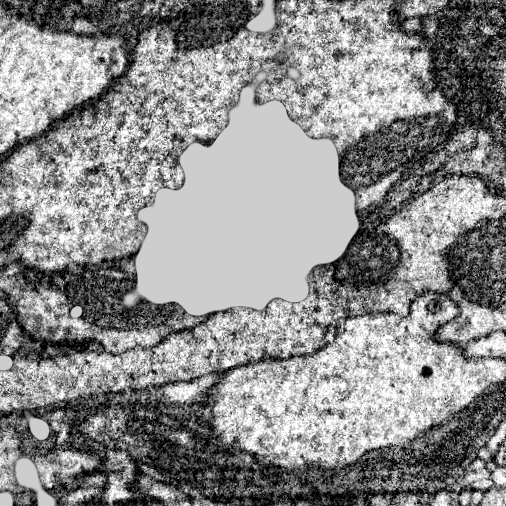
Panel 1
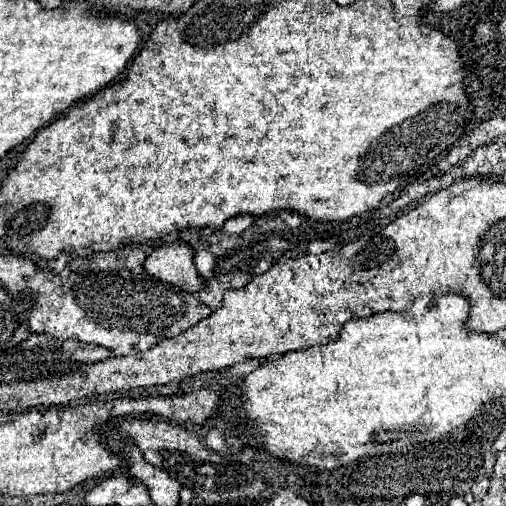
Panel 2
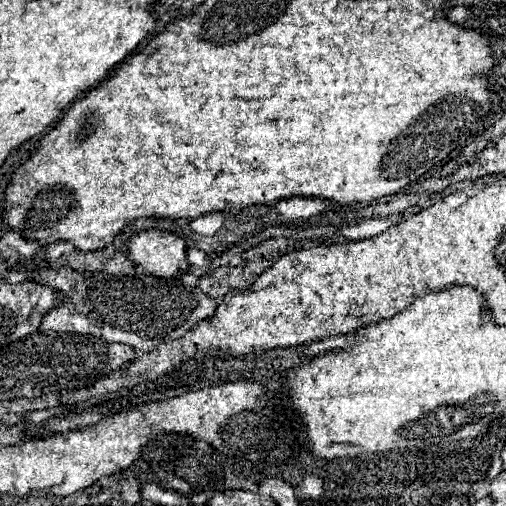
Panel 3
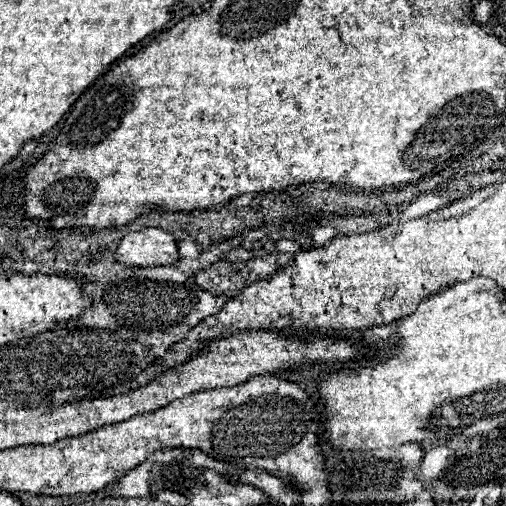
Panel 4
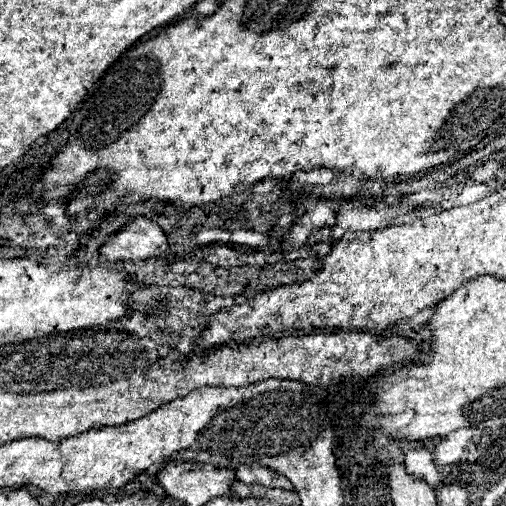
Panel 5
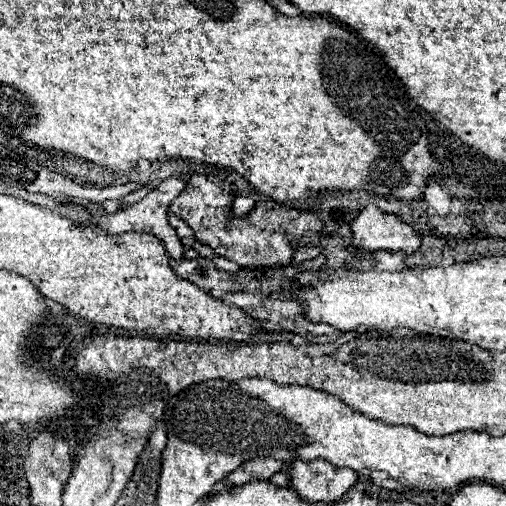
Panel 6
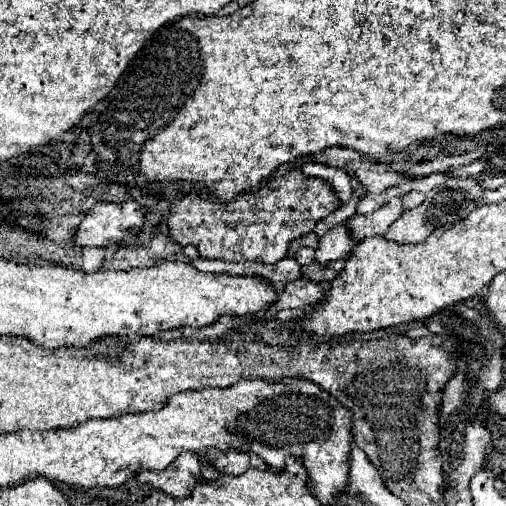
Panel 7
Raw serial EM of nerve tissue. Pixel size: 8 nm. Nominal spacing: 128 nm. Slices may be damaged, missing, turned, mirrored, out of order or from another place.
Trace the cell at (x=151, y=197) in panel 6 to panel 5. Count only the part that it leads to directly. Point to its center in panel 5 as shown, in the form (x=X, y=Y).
(x=354, y=216)

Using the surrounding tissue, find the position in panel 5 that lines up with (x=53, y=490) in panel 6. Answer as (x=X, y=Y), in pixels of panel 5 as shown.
(x=452, y=490)

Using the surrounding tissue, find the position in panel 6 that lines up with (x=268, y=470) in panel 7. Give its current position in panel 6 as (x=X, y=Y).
(x=237, y=470)

